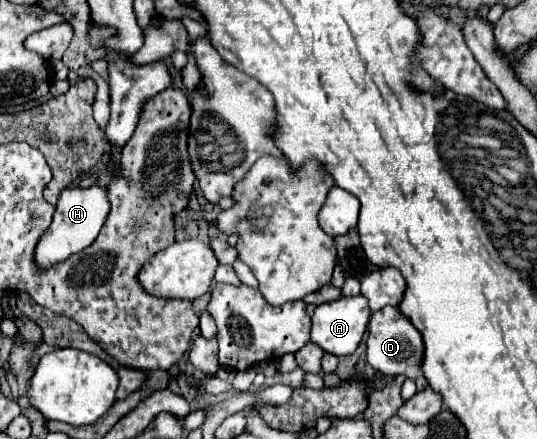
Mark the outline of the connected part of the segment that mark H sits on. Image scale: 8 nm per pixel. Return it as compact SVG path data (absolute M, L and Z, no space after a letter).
M91 185L87 189L83 187L67 187L65 191L61 191L57 207L55 207L55 215L53 215L53 223L49 225L49 229L45 231L45 235L39 239L37 243L37 251L35 251L35 261L39 267L51 267L53 263L59 263L61 259L67 259L73 253L83 251L85 247L89 247L95 237L99 235L107 215L109 215L109 199L105 195L105 187L99 185Z

